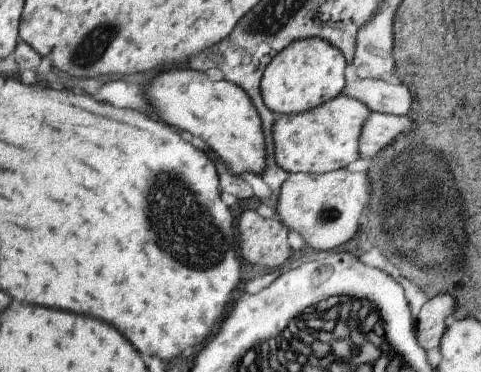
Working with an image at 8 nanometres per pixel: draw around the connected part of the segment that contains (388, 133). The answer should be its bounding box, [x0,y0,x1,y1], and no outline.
[359,112,415,159]

